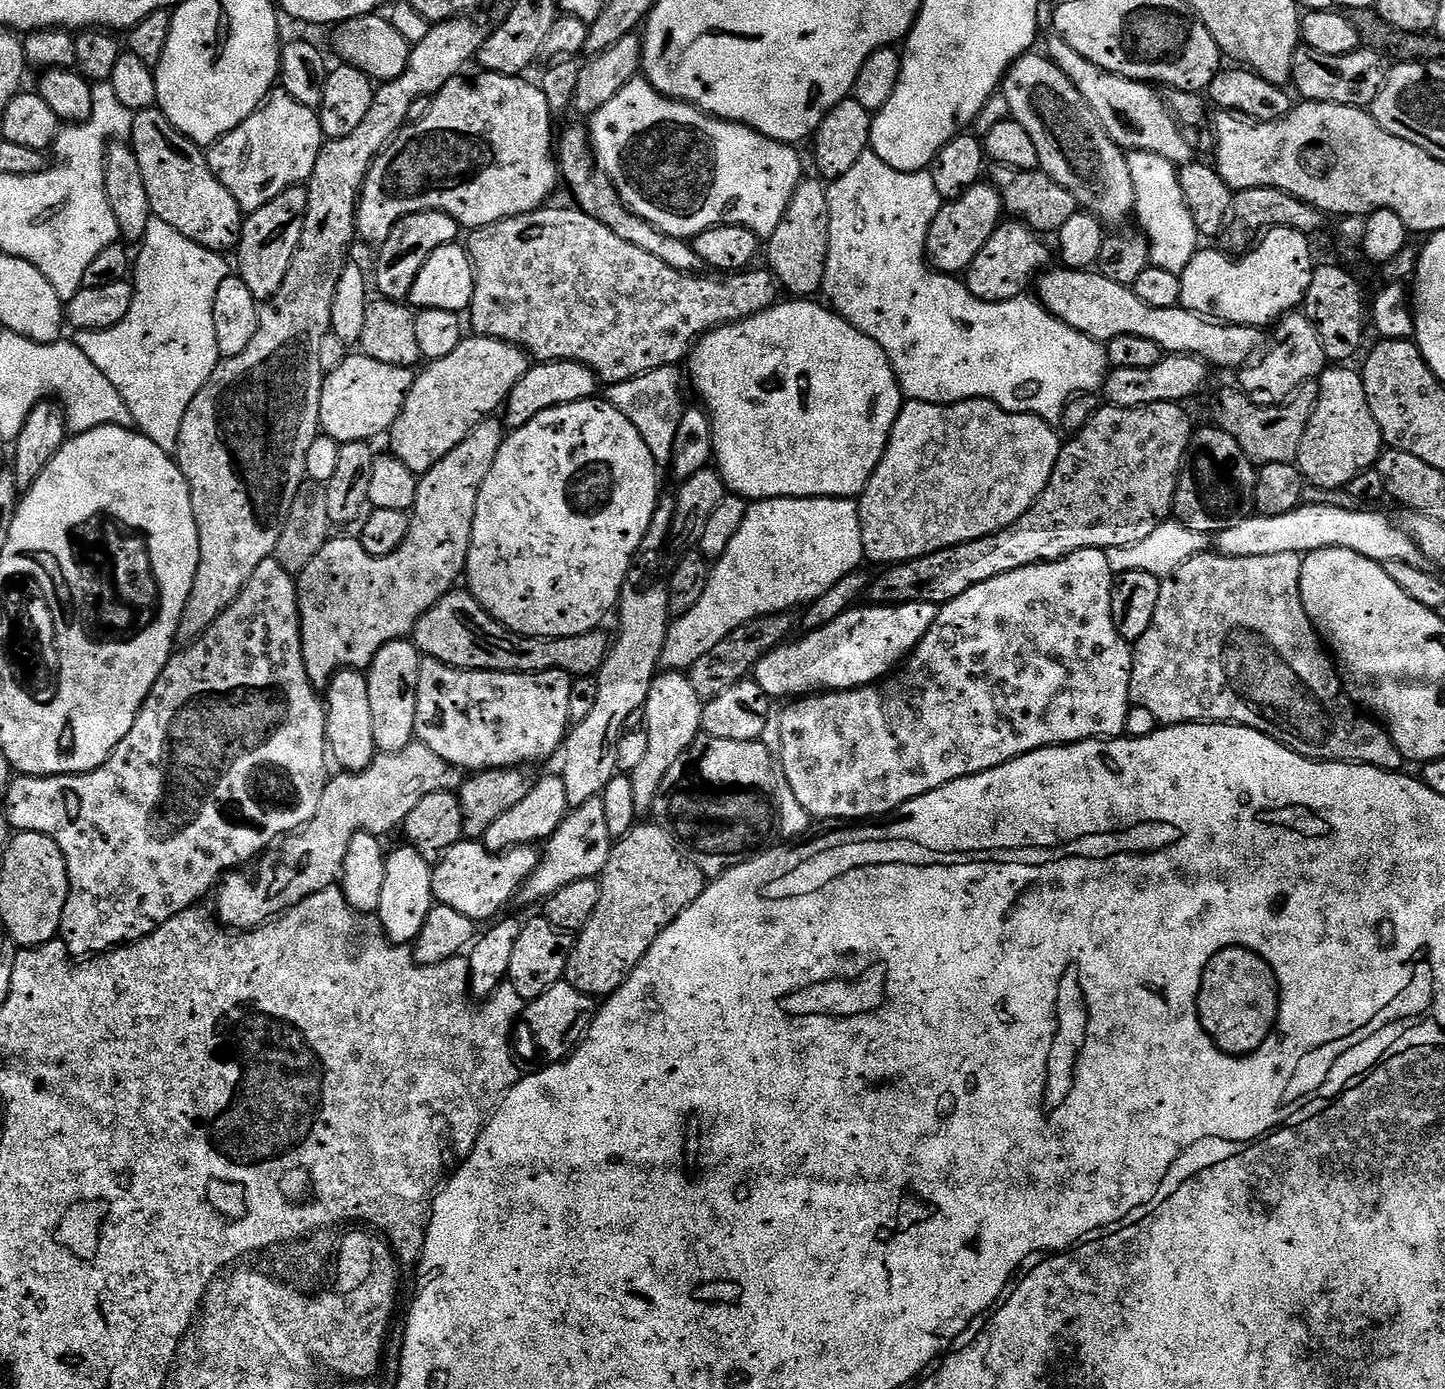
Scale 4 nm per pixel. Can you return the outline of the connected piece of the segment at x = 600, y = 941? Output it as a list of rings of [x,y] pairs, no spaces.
[[[655,822],[637,823],[636,827],[630,830],[630,834],[626,834],[620,840],[615,841],[612,845],[612,853],[610,858],[606,862],[604,871],[600,873],[600,897],[598,898],[598,910],[594,910],[594,914],[590,918],[590,922],[586,922],[586,926],[575,937],[576,945],[571,945],[570,955],[568,957],[568,964],[564,967],[564,980],[570,985],[574,986],[574,990],[578,990],[582,994],[593,998],[607,998],[612,995],[613,992],[618,991],[622,986],[622,982],[626,977],[632,973],[638,966],[638,962],[642,962],[642,958],[650,950],[650,946],[654,946],[654,942],[662,934],[664,928],[669,928],[673,922],[675,922],[680,915],[684,913],[686,909],[693,904],[693,902],[699,898],[706,887],[706,877],[704,871],[698,867],[695,859],[681,845],[678,843],[675,836],[672,833],[664,829],[661,824]]]

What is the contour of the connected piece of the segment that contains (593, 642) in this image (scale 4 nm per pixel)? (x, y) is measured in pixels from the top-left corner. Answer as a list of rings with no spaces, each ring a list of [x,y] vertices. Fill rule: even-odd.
[[[453,590],[441,600],[434,602],[422,618],[418,618],[416,629],[412,631],[411,641],[420,651],[421,657],[437,660],[448,664],[452,668],[463,668],[466,672],[521,672],[530,674],[535,672],[564,672],[573,678],[582,676],[595,677],[608,658],[610,640],[603,636],[603,631],[597,630],[578,634],[577,636],[563,636],[550,638],[549,636],[523,636],[510,630],[502,622],[495,620],[484,607],[478,603],[467,590]]]

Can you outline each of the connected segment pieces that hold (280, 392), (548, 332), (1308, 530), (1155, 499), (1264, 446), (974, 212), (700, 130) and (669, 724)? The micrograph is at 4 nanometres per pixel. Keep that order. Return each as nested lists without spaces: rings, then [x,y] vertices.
[[[472,18],[433,23],[426,38],[411,45],[406,70],[398,74],[398,78],[383,81],[376,88],[374,102],[354,134],[346,134],[346,138],[325,139],[318,162],[314,162],[312,176],[306,181],[308,205],[306,222],[302,226],[302,242],[298,242],[298,250],[282,290],[261,307],[254,342],[250,342],[242,354],[229,360],[221,359],[206,386],[198,390],[198,398],[190,402],[190,410],[186,410],[186,418],[182,418],[182,434],[178,434],[178,450],[174,456],[186,478],[194,506],[200,561],[186,610],[176,631],[181,641],[197,640],[234,603],[238,594],[242,594],[254,570],[258,570],[262,562],[275,557],[275,547],[294,505],[295,495],[308,475],[306,454],[310,446],[314,446],[317,436],[321,435],[320,407],[326,371],[319,361],[319,354],[322,338],[332,330],[330,310],[334,306],[334,294],[344,266],[350,260],[348,247],[352,240],[357,239],[356,208],[360,204],[360,191],[364,189],[366,174],[380,153],[409,123],[410,105],[418,102],[418,98],[435,96],[442,86],[446,86],[446,82],[457,79],[463,73],[460,71],[479,57],[485,35],[485,29],[480,29]]]
[[[569,206],[569,208],[552,207],[537,208],[535,212],[529,212],[527,216],[510,216],[507,220],[499,220],[485,228],[475,229],[469,235],[472,237],[466,240],[466,247],[468,257],[472,259],[472,268],[476,272],[474,298],[470,309],[470,317],[472,316],[470,328],[475,335],[489,336],[495,340],[505,340],[507,344],[517,344],[536,362],[573,360],[579,364],[586,364],[589,370],[595,372],[597,377],[609,386],[636,379],[640,375],[646,375],[647,372],[656,371],[659,368],[679,365],[695,348],[697,340],[705,332],[710,332],[714,328],[721,328],[724,324],[733,324],[739,320],[750,318],[777,303],[778,285],[771,271],[745,270],[725,275],[723,278],[716,278],[720,280],[711,280],[708,274],[679,272],[673,270],[670,266],[666,266],[666,262],[654,258],[654,254],[650,254],[646,250],[638,250],[638,246],[630,246],[630,242],[618,238],[618,234],[614,234],[614,230],[610,230],[610,226],[606,226],[601,220],[596,220],[590,214],[581,212],[579,208],[575,206]]]
[[[1310,504],[1294,509],[1290,514],[1262,516],[1253,514],[1247,520],[1230,526],[1225,532],[1215,537],[1214,544],[1222,556],[1261,556],[1262,554],[1290,554],[1298,552],[1307,554],[1323,548],[1341,548],[1354,550],[1379,564],[1406,562],[1415,568],[1424,568],[1426,561],[1422,550],[1392,520],[1380,510],[1361,510],[1359,507],[1339,508],[1333,504]]]
[[[1147,404],[1141,408],[1101,406],[1094,414],[1094,418],[1090,418],[1090,422],[1086,422],[1086,426],[1082,426],[1082,430],[1069,439],[1072,441],[1069,444],[1067,441],[1061,447],[1058,454],[1058,462],[1054,466],[1054,474],[1050,474],[1050,482],[1046,486],[1046,490],[1042,490],[1042,494],[1036,499],[1032,509],[1026,514],[1022,514],[1022,518],[1018,518],[1018,522],[1014,522],[1009,528],[993,536],[962,542],[958,546],[950,546],[942,549],[940,552],[926,554],[922,558],[914,558],[913,560],[906,560],[902,564],[893,564],[885,567],[881,571],[884,573],[877,580],[875,577],[871,581],[871,603],[876,606],[882,604],[934,604],[939,606],[950,602],[954,598],[958,598],[958,594],[966,594],[966,590],[970,590],[970,586],[978,586],[978,582],[990,582],[990,578],[998,578],[1002,574],[1010,574],[1010,570],[1022,570],[1026,566],[1043,564],[1049,560],[1061,560],[1064,556],[1069,556],[1078,550],[1086,550],[1087,548],[1103,548],[1107,550],[1134,546],[1138,542],[1142,542],[1142,538],[1154,534],[1154,530],[1158,530],[1158,526],[1165,524],[1173,515],[1172,507],[1176,497],[1176,487],[1180,481],[1180,470],[1184,466],[1184,457],[1188,455],[1188,446],[1192,443],[1194,431],[1194,424],[1188,421],[1188,416],[1182,409],[1183,407],[1180,404]]]
[[[1313,382],[1304,385],[1295,396],[1289,399],[1287,404],[1267,408],[1266,406],[1258,406],[1245,392],[1241,392],[1239,387],[1232,386],[1232,388],[1226,389],[1216,400],[1216,420],[1214,420],[1214,424],[1215,427],[1224,428],[1226,434],[1230,434],[1230,438],[1234,438],[1238,442],[1238,446],[1242,446],[1242,450],[1246,450],[1246,454],[1251,458],[1253,464],[1257,466],[1273,464],[1274,462],[1290,464],[1295,461],[1298,450],[1302,446],[1302,434],[1306,434],[1306,426],[1310,422],[1312,411],[1319,397],[1320,385]]]
[[[981,182],[966,190],[962,198],[949,200],[941,207],[938,218],[930,226],[928,235],[928,263],[938,272],[963,274],[970,262],[978,258],[978,250],[990,242],[990,234],[1005,219],[1006,209],[999,188],[988,182]]]
[[[637,78],[631,80],[602,110],[598,110],[596,115],[590,120],[590,135],[592,144],[598,149],[598,158],[602,171],[607,174],[612,183],[616,185],[616,191],[620,193],[620,199],[638,218],[650,222],[660,232],[665,232],[668,236],[673,236],[679,240],[691,241],[693,236],[702,234],[706,230],[716,228],[719,224],[741,224],[744,228],[749,228],[754,235],[767,238],[778,230],[790,202],[794,198],[796,189],[800,186],[800,181],[805,175],[804,164],[800,161],[800,156],[796,153],[797,149],[790,144],[783,144],[777,140],[771,140],[765,136],[759,136],[752,128],[745,124],[736,124],[733,120],[719,120],[717,116],[710,116],[701,108],[696,108],[688,104],[685,100],[671,100],[669,96],[664,96],[659,92],[647,78]]]
[[[664,670],[652,680],[650,694],[642,709],[646,730],[650,734],[650,746],[642,757],[642,763],[634,766],[630,773],[636,813],[651,813],[654,798],[658,798],[658,790],[662,786],[662,778],[670,774],[670,766],[674,766],[674,762],[678,762],[678,758],[682,758],[696,737],[701,735],[704,705],[705,701],[698,698],[698,690],[694,690],[691,675]]]

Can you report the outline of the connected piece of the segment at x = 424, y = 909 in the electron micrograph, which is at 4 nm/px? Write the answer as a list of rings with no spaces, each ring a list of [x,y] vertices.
[[[401,846],[387,853],[386,883],[382,886],[382,902],[379,917],[384,933],[397,946],[408,946],[419,936],[430,910],[434,906],[432,898],[433,865],[414,849]]]

